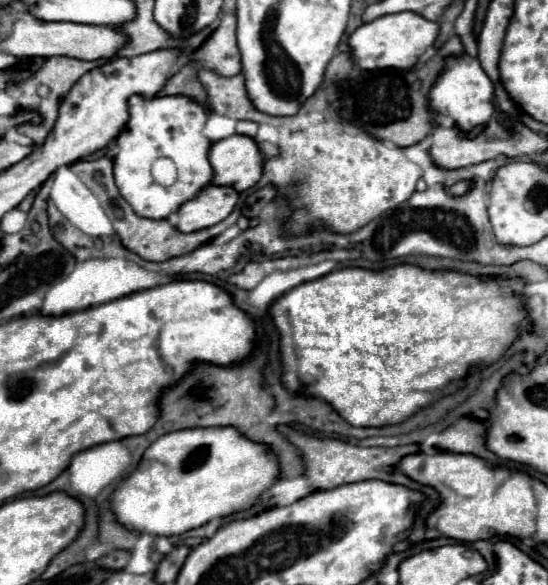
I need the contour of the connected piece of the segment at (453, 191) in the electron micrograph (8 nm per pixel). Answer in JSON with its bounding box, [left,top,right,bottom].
[446,179,472,197]

